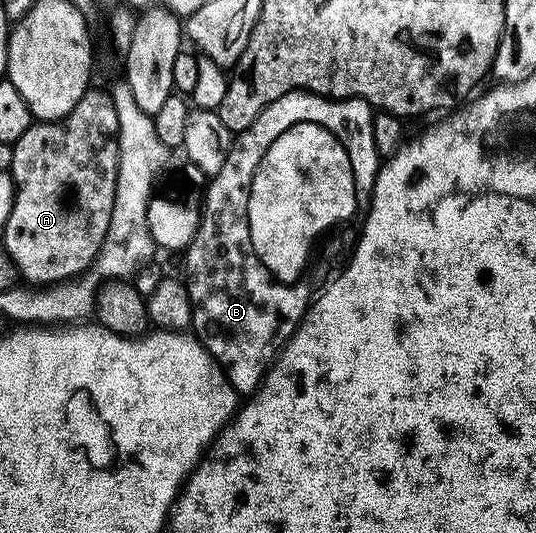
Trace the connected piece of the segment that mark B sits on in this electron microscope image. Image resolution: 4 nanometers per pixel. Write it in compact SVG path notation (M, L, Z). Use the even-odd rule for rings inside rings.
M289 92L276 102L272 102L252 122L250 128L237 133L233 137L230 153L224 158L224 164L215 176L209 177L206 188L206 197L200 200L200 215L198 217L198 229L192 238L192 242L184 249L186 256L186 276L184 283L190 295L192 306L192 332L198 341L205 346L214 363L219 364L222 373L228 378L228 382L234 391L239 394L253 394L258 391L266 369L270 367L275 355L274 339L278 331L283 328L286 334L293 333L294 329L302 322L307 308L312 300L310 294L302 286L292 287L282 285L273 279L269 272L262 272L258 268L258 260L254 260L254 252L250 252L250 236L246 231L246 201L248 192L252 188L252 175L254 164L258 163L263 148L270 140L279 137L287 124L291 122L320 122L332 130L334 138L343 143L344 150L351 154L357 152L376 153L376 142L372 142L372 118L374 112L367 100L335 100L329 96L316 96L313 92Z

